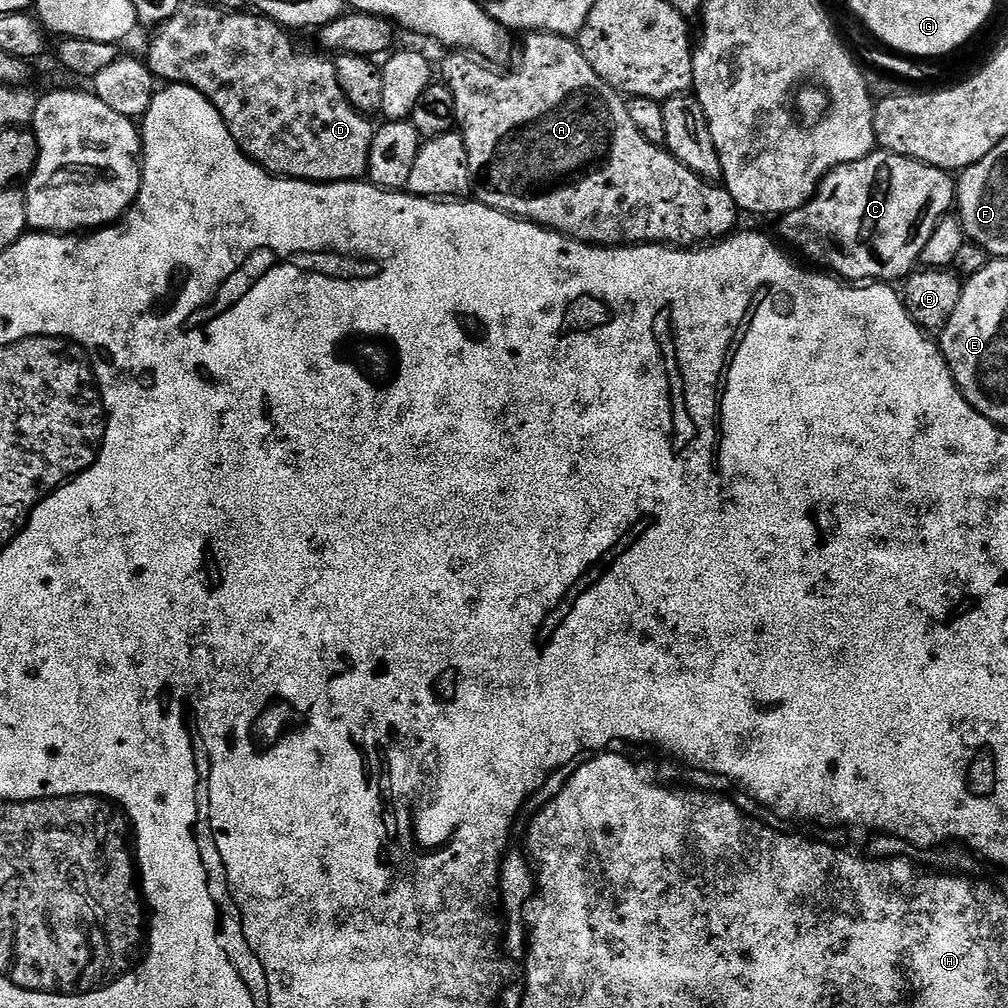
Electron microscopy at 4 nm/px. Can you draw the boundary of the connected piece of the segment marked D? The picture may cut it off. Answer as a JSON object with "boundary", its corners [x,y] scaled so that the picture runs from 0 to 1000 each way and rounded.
{"boundary":[[[209,2],[202,4],[180,3],[179,9],[164,24],[158,25],[154,29],[151,41],[147,44],[147,56],[145,63],[147,68],[151,70],[156,80],[167,83],[188,83],[192,89],[196,89],[202,96],[216,109],[220,121],[228,129],[232,141],[244,155],[247,155],[253,163],[258,164],[263,171],[271,175],[281,175],[288,179],[308,179],[312,183],[340,183],[343,179],[360,180],[365,173],[365,162],[367,161],[367,145],[371,134],[371,123],[368,123],[366,116],[362,112],[356,111],[339,93],[339,85],[335,85],[335,73],[332,63],[324,55],[316,51],[305,52],[302,48],[297,48],[290,41],[291,33],[283,28],[281,24],[275,24],[267,16],[260,16],[250,10],[227,10],[224,8],[214,8]]]}

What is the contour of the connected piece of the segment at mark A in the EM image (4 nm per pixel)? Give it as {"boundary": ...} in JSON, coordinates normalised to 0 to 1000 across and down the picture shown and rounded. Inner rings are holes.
{"boundary":[[[529,32],[521,35],[520,40],[520,53],[516,56],[516,64],[513,65],[509,71],[491,71],[491,66],[485,65],[483,63],[477,62],[471,55],[465,54],[459,50],[448,50],[443,53],[444,57],[440,60],[440,64],[436,64],[435,71],[438,74],[438,81],[446,89],[446,93],[450,93],[450,105],[452,106],[452,121],[456,136],[462,141],[462,153],[466,161],[466,173],[468,174],[468,188],[467,193],[471,195],[475,201],[480,202],[483,206],[489,206],[495,210],[500,210],[503,214],[513,214],[515,218],[524,218],[528,222],[535,222],[538,226],[547,226],[549,230],[557,230],[558,233],[565,235],[567,238],[575,238],[579,242],[589,242],[592,244],[622,244],[624,242],[658,242],[660,244],[694,244],[699,240],[709,240],[725,231],[731,225],[730,214],[732,215],[732,207],[728,196],[722,191],[721,187],[715,185],[710,181],[703,181],[697,179],[692,173],[688,173],[688,169],[682,167],[677,161],[673,161],[673,157],[669,157],[667,152],[663,150],[662,146],[646,143],[641,141],[641,137],[637,137],[637,133],[633,133],[633,125],[629,125],[628,119],[623,112],[623,104],[620,96],[606,87],[605,84],[598,80],[597,77],[589,71],[585,65],[585,62],[578,56],[570,39],[562,36],[552,36],[548,32]]]}

